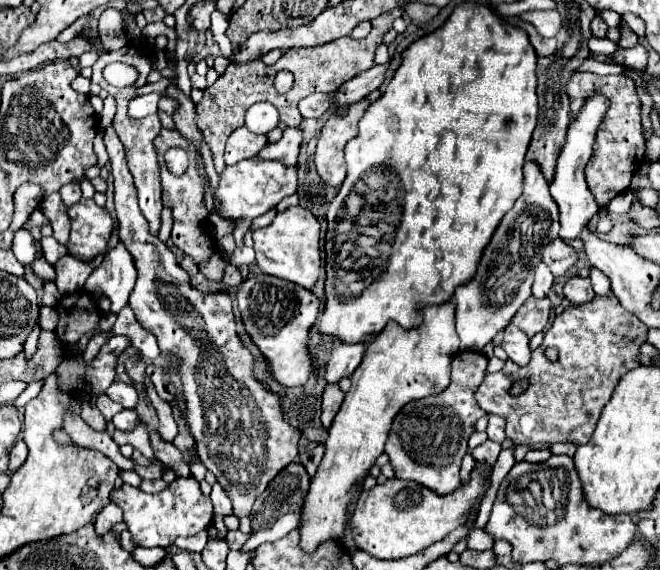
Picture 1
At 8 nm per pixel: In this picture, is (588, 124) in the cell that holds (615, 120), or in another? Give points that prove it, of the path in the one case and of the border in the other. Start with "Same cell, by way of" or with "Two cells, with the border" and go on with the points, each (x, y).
Two cells, with the border (570, 123), (576, 117), (576, 113), (582, 109), (583, 102), (591, 94), (600, 92), (610, 100), (608, 112), (596, 133), (592, 158), (587, 164)

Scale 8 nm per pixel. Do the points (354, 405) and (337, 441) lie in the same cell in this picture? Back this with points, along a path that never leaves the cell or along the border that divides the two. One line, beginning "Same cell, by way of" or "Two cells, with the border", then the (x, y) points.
Same cell, by way of (352, 426)

